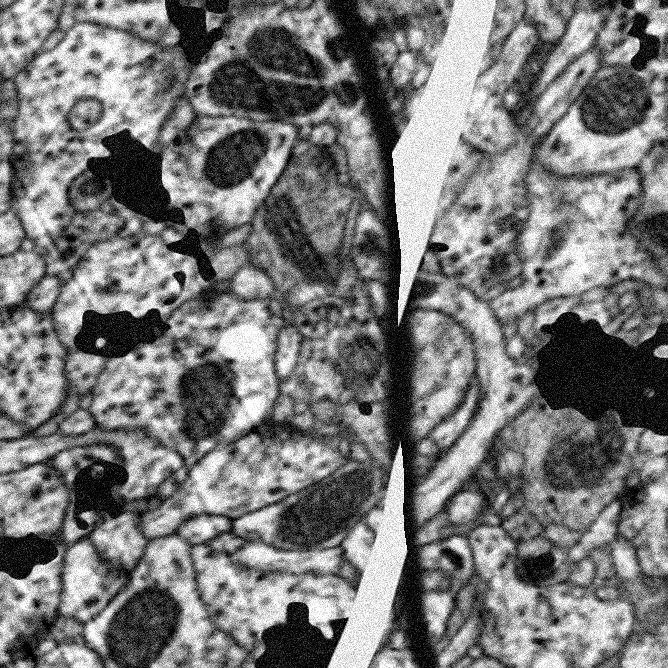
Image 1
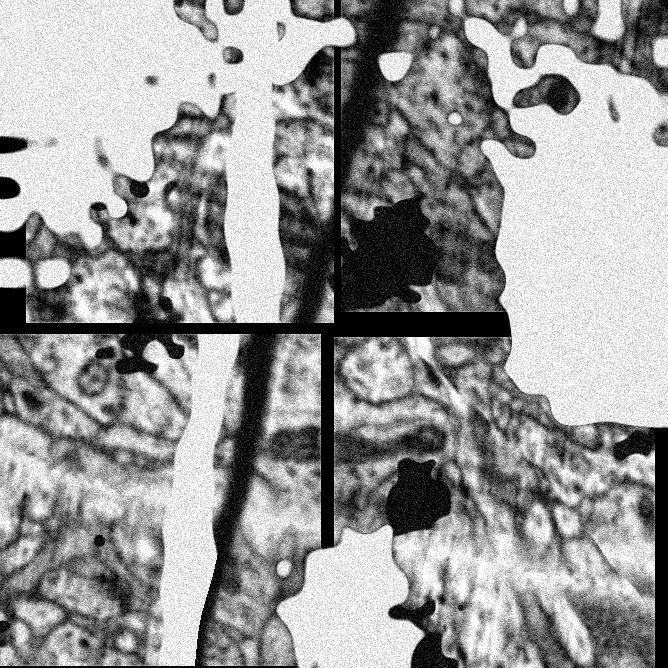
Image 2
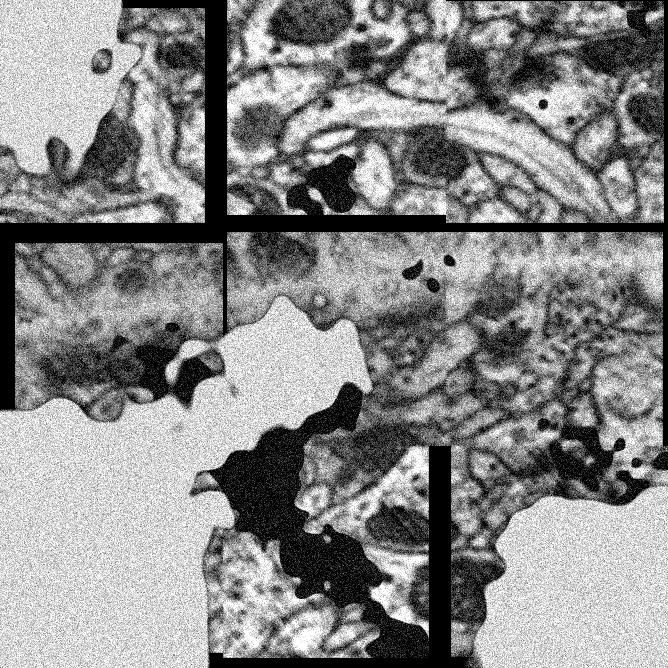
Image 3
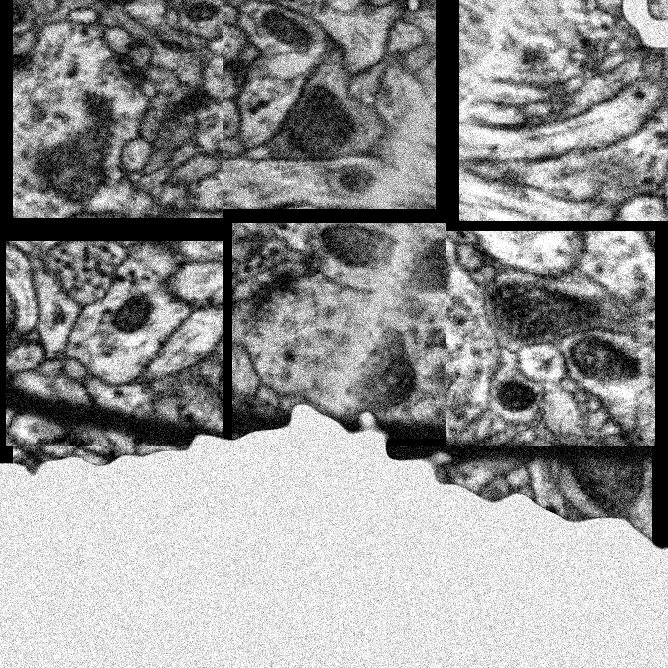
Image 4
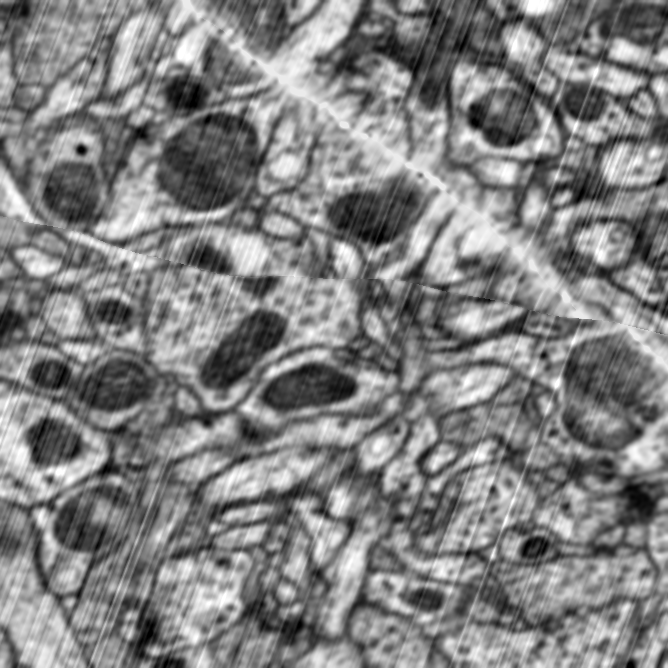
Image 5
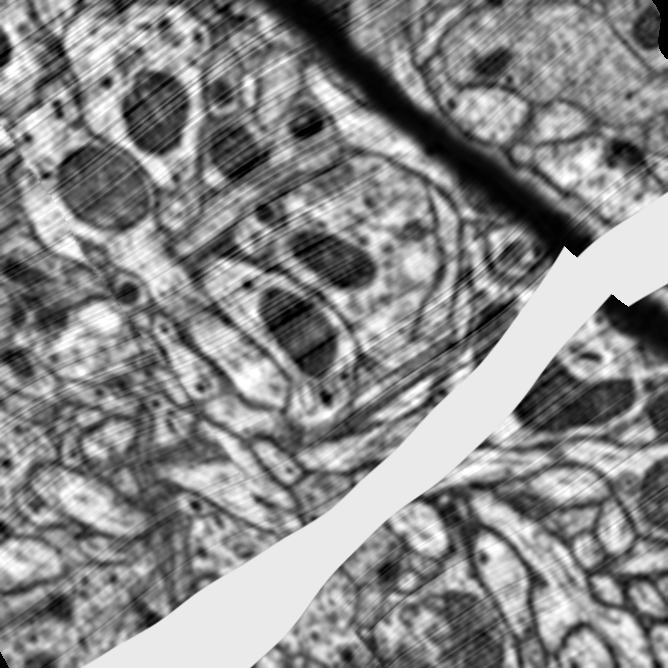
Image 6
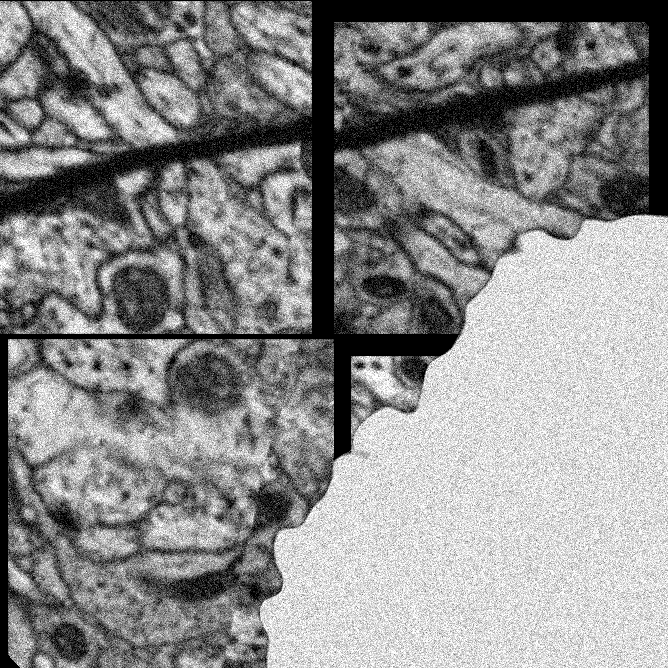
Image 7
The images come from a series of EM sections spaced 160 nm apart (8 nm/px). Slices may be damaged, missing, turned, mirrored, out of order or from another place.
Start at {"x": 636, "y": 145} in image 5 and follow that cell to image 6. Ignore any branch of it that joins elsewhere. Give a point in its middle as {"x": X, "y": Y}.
{"x": 667, "y": 653}

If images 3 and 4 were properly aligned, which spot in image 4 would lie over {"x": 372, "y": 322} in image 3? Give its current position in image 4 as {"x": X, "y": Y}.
{"x": 326, "y": 284}

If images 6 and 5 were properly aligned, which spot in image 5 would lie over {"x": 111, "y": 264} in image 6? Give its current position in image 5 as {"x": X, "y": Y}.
{"x": 172, "y": 532}

